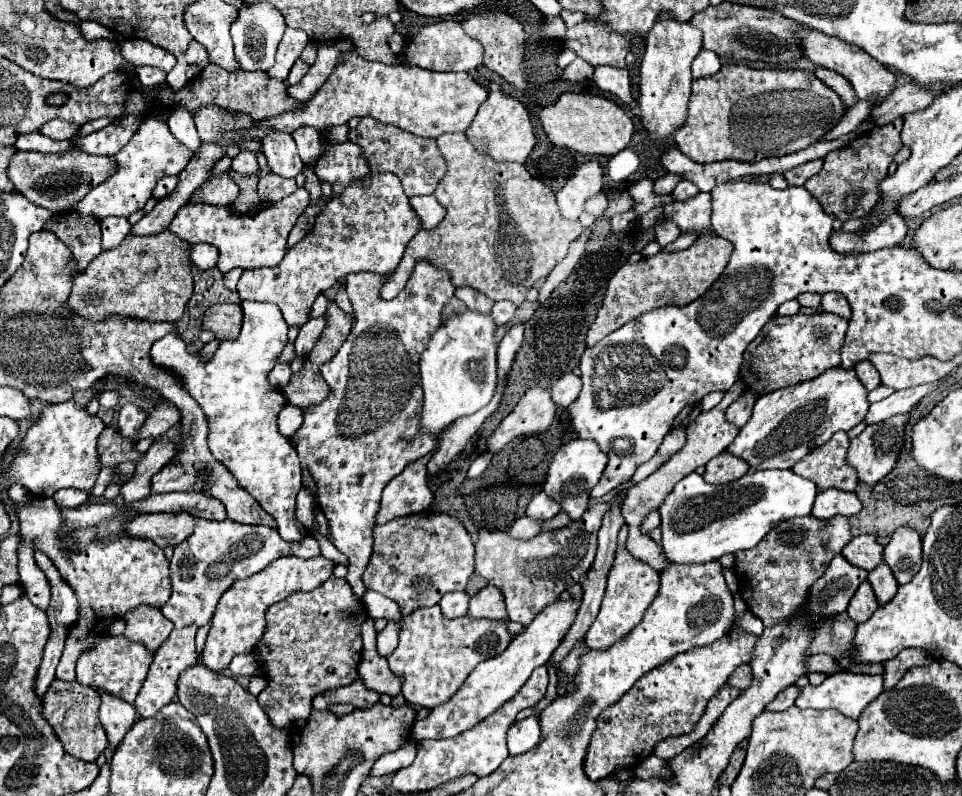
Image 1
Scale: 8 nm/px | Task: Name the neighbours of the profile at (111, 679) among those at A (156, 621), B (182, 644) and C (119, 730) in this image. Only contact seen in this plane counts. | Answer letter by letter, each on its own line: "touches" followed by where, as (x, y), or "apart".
A: touches (138, 641)
B: touches (145, 678)
C: touches (118, 696)

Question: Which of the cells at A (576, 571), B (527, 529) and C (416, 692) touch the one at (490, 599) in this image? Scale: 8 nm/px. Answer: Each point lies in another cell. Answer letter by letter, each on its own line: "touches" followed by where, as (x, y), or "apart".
A: touches (502, 597)
B: apart
C: touches (485, 618)

